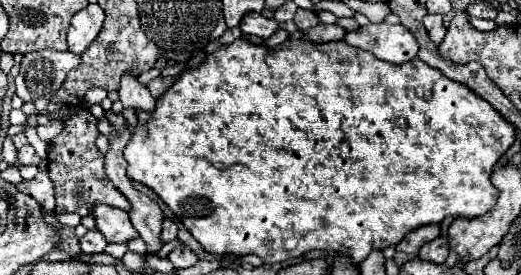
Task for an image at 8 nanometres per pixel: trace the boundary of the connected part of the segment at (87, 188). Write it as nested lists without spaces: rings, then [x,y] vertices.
[[[77,107],[75,113],[65,121],[63,131],[49,143],[49,177],[55,185],[55,195],[73,195],[77,193],[77,213],[81,217],[91,215],[95,203],[105,203],[129,209],[129,201],[123,193],[113,189],[113,183],[107,179],[104,169],[104,155],[96,147],[97,119],[87,111],[87,107]]]

